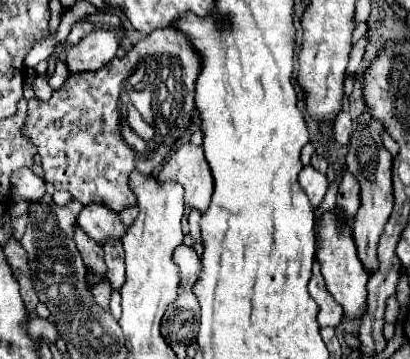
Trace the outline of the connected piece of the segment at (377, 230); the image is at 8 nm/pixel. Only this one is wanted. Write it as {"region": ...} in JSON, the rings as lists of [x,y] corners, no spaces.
{"region":[[[367,111],[359,117],[359,127],[351,137],[349,151],[347,151],[347,169],[359,179],[361,185],[361,207],[353,217],[353,239],[359,251],[359,259],[367,273],[377,271],[377,243],[383,233],[383,227],[393,211],[393,183],[391,183],[391,165],[393,157],[381,143],[383,125],[373,121]]]}

